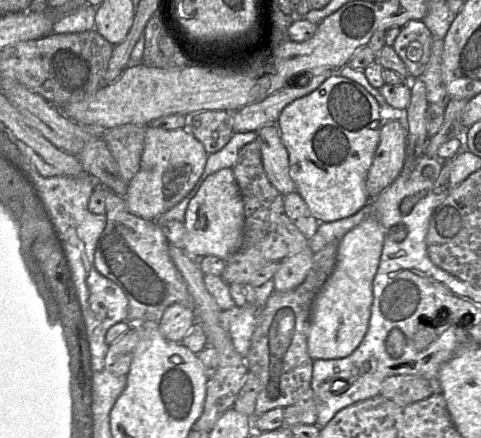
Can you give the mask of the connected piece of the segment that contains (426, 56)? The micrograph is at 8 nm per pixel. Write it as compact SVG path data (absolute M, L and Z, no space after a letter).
M411 20L400 29L392 48L406 65L410 78L424 73L430 59L433 35L422 20Z

